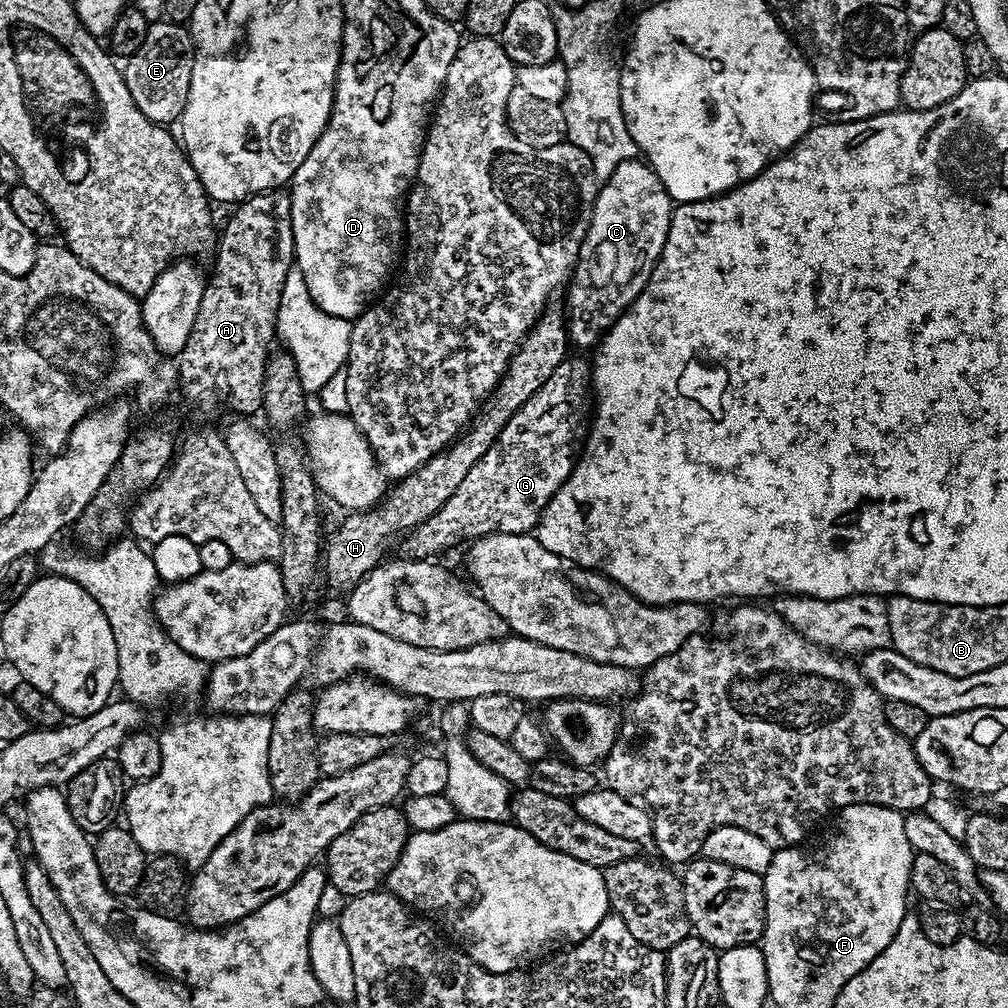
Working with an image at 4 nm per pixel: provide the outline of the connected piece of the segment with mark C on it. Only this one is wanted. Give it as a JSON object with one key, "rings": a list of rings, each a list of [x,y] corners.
{"rings":[[[640,158],[622,162],[608,180],[599,185],[591,216],[587,217],[586,238],[580,247],[580,254],[570,276],[572,293],[568,296],[566,327],[568,339],[580,348],[595,349],[601,336],[614,326],[614,322],[642,294],[650,282],[650,274],[660,261],[662,250],[672,221],[674,201],[662,186],[658,174]]]}

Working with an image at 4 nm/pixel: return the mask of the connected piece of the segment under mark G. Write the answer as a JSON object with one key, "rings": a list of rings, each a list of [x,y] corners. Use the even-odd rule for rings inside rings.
{"rings":[[[574,356],[556,366],[550,378],[511,416],[510,422],[500,431],[490,449],[470,468],[466,477],[462,478],[461,485],[443,506],[401,539],[401,553],[407,559],[432,560],[436,554],[460,544],[465,545],[481,536],[489,536],[498,531],[506,534],[531,533],[540,523],[544,508],[552,501],[556,491],[568,481],[568,475],[577,462],[578,444],[573,440],[581,441],[587,435],[592,396],[591,361],[587,357]]]}

